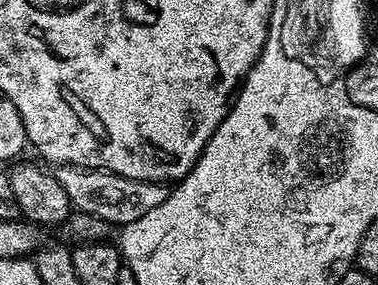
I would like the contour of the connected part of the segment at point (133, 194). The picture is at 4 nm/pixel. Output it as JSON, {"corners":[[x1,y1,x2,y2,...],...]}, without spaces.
{"corners":[[58,166,53,173,58,183,65,189,65,194,69,196,72,207,78,213,93,215,117,228,141,219,150,209,157,208,158,204,163,204,171,191,170,187,164,183,137,181,111,171,89,170,82,166]]}

